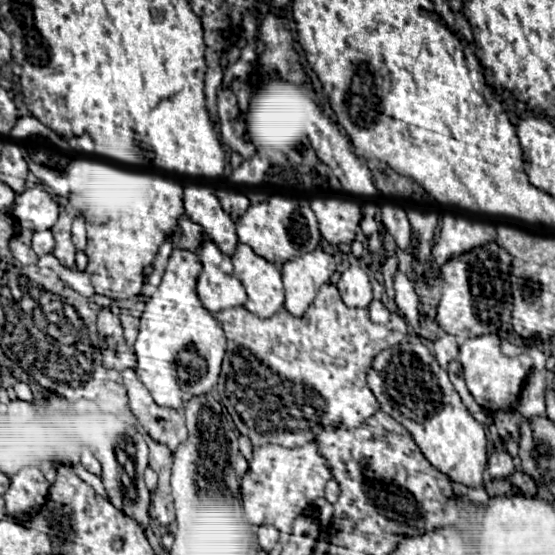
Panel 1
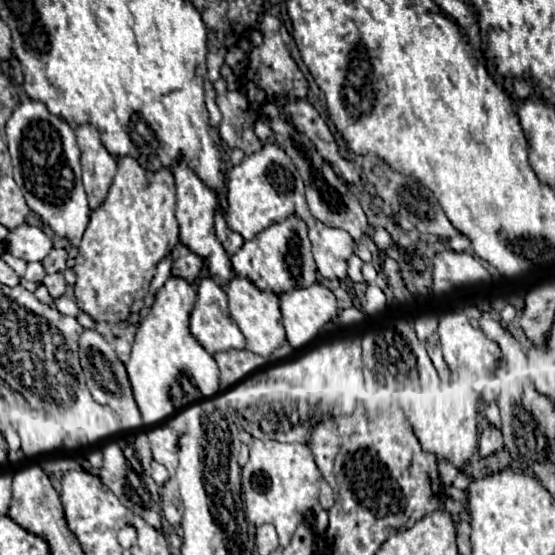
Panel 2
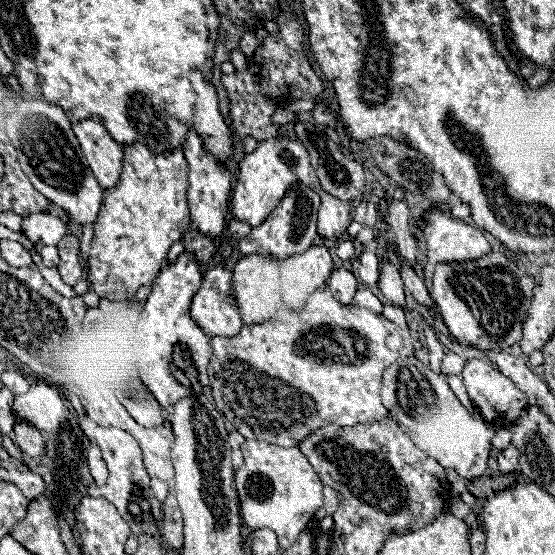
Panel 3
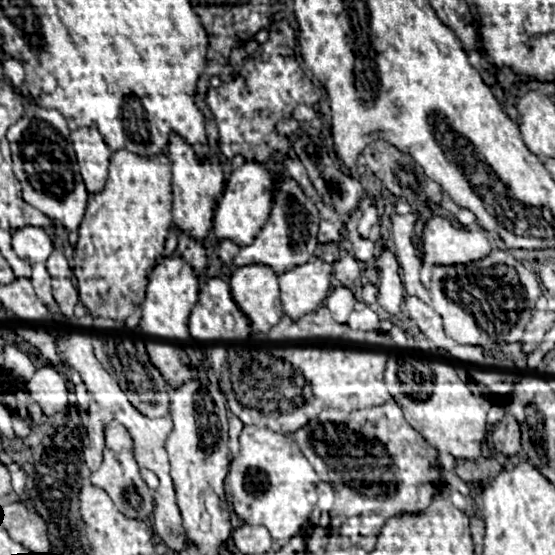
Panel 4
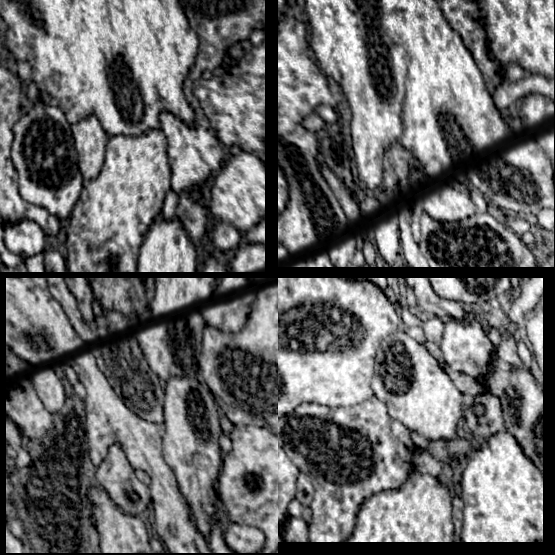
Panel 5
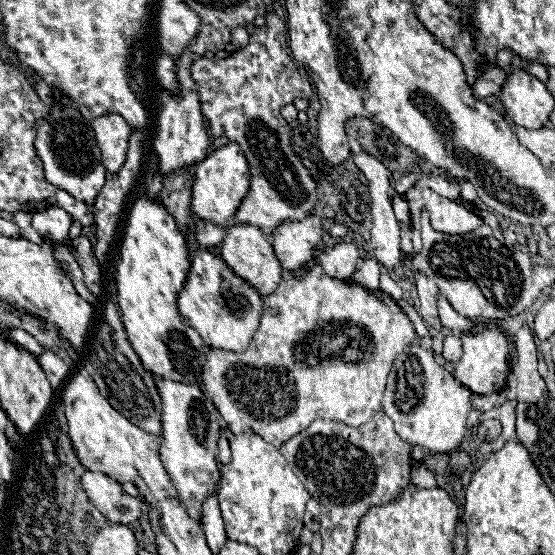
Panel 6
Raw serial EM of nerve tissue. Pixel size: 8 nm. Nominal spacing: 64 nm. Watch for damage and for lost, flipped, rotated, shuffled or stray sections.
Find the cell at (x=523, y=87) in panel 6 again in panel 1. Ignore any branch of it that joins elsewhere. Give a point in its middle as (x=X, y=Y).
(x=549, y=168)

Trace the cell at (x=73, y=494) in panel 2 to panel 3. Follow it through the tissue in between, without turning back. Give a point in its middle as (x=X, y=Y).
(x=104, y=535)

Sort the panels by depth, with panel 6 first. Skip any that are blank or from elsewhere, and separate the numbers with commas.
6, 5, 4, 3, 2, 1

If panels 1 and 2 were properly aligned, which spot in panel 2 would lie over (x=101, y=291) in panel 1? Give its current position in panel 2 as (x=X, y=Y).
(x=90, y=316)

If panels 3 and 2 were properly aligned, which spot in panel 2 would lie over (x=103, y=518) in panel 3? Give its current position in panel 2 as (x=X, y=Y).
(x=98, y=501)

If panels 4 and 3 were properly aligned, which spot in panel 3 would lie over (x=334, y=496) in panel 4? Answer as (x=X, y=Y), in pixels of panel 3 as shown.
(x=338, y=501)

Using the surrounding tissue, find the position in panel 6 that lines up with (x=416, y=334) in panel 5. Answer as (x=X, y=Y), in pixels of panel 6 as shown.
(x=432, y=351)

